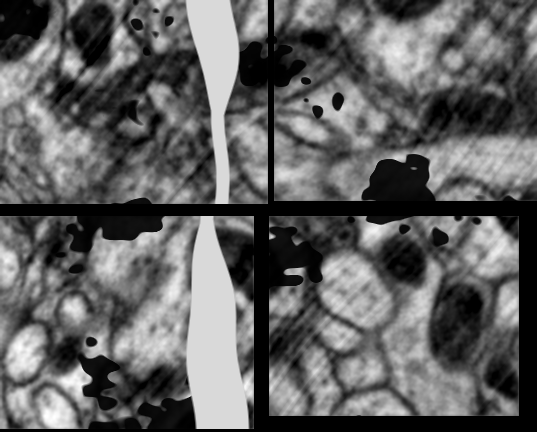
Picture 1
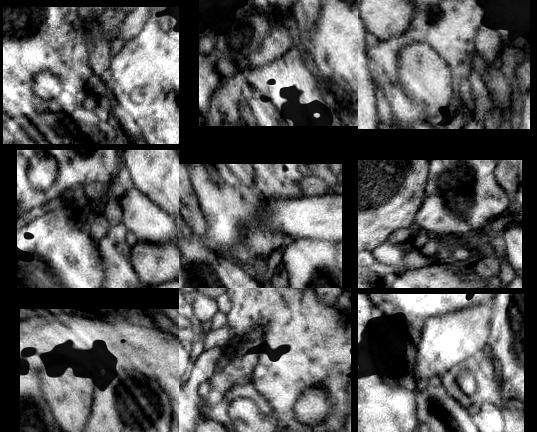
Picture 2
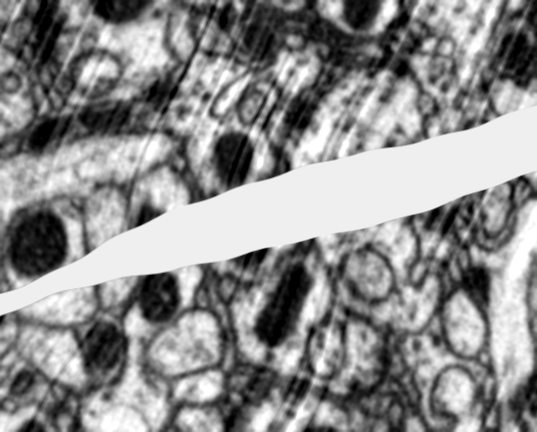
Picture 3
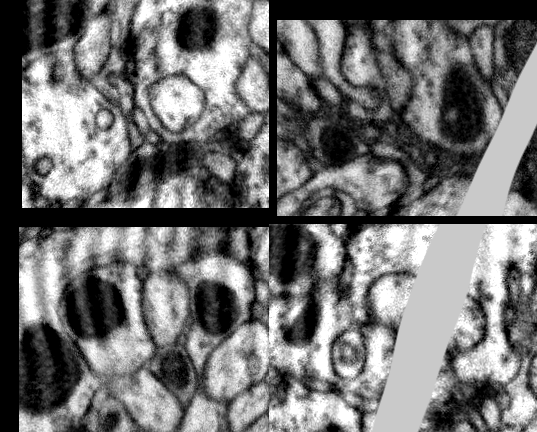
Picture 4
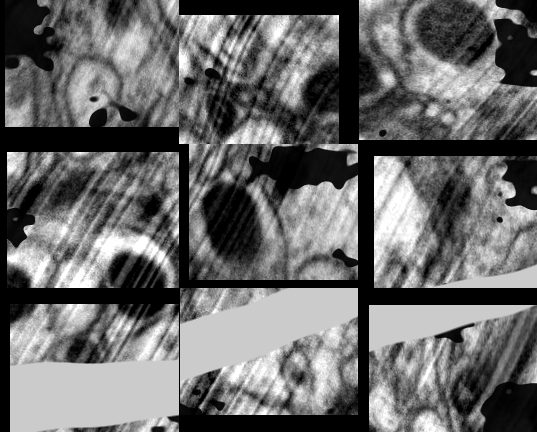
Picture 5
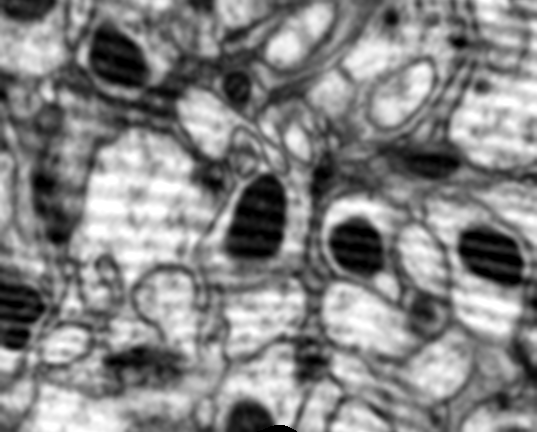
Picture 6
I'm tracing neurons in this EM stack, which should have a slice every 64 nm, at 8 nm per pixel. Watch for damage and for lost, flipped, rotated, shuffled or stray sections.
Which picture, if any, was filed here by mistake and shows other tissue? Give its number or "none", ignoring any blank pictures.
none

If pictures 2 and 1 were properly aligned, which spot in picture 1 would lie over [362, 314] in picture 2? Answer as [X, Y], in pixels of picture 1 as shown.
[432, 284]

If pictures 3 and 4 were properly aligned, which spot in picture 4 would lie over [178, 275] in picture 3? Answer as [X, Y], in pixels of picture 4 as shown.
[230, 290]

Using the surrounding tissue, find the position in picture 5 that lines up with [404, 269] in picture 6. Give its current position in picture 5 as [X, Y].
[97, 312]

